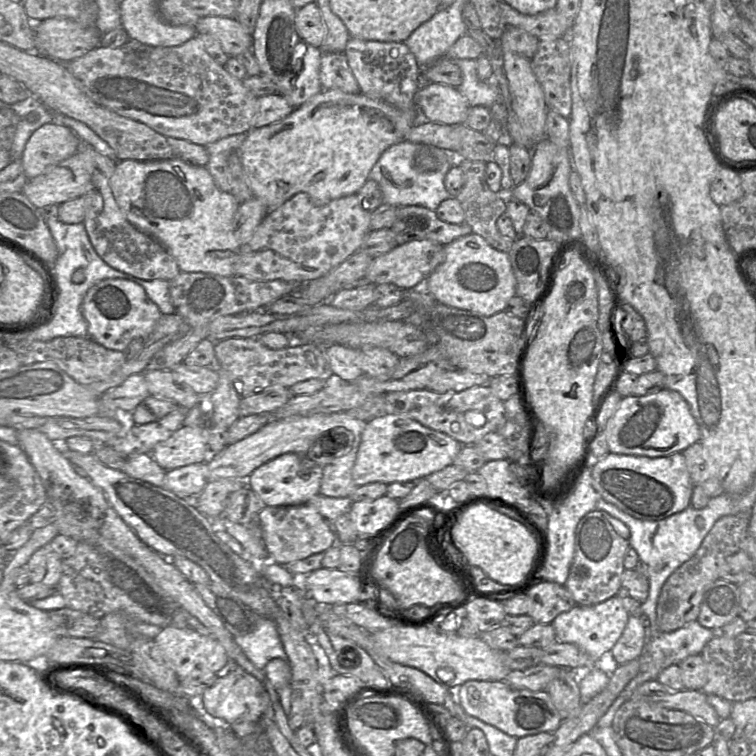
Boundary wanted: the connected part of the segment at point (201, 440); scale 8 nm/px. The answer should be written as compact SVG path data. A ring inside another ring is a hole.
M189 411L186 423L169 438L159 442L152 450L151 455L165 471L206 462L209 458L208 443L202 427L192 422L192 411Z

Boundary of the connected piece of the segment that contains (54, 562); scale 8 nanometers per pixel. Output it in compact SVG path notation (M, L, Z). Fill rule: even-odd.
M49 545L38 549L27 563L30 583L57 587L62 574L62 561Z

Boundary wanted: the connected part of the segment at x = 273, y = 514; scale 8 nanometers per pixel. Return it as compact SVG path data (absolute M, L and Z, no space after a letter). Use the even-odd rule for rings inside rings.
M310 504L264 506L257 515L257 522L269 561L284 567L313 554L325 552L337 543L336 535L331 531L327 520Z

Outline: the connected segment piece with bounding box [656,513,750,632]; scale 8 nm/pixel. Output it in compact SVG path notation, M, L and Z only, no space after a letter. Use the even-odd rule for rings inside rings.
M745 513L727 515L718 519L694 555L669 576L661 588L657 601L658 630L672 632L691 621L697 621L706 587L719 579L719 567L723 561L740 551L741 543L748 536L749 522L750 514Z

